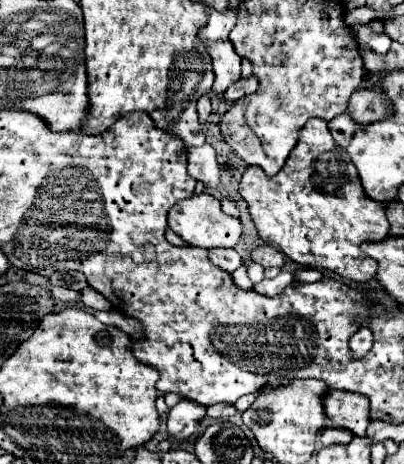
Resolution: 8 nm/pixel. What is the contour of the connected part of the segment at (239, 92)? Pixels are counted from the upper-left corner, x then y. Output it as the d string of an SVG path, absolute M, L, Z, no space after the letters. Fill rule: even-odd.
M251 75L251 77L243 77L243 79L235 81L235 83L227 89L227 93L225 93L225 101L227 101L227 103L233 103L233 101L245 97L245 95L251 95L251 93L257 91L257 85L259 85L259 81L257 81L255 75Z

